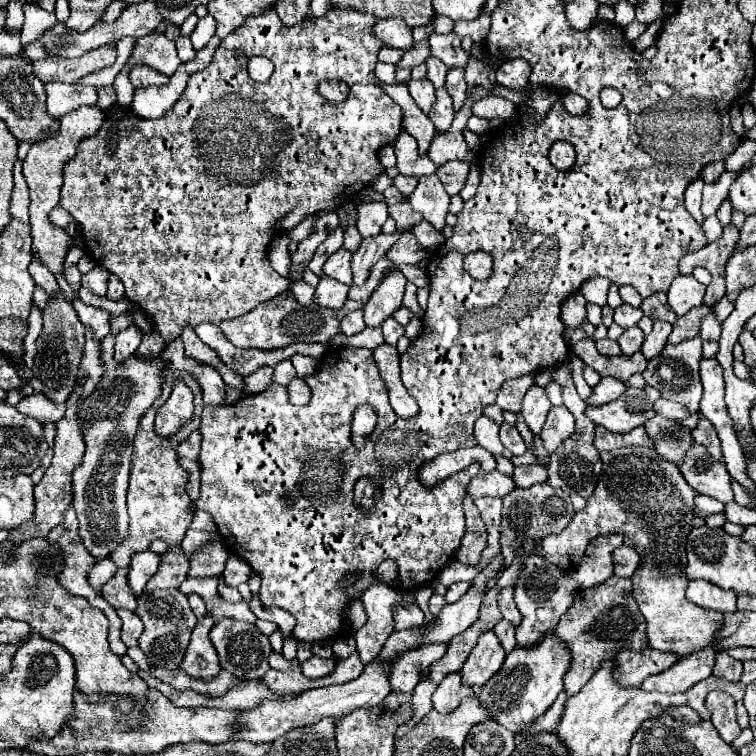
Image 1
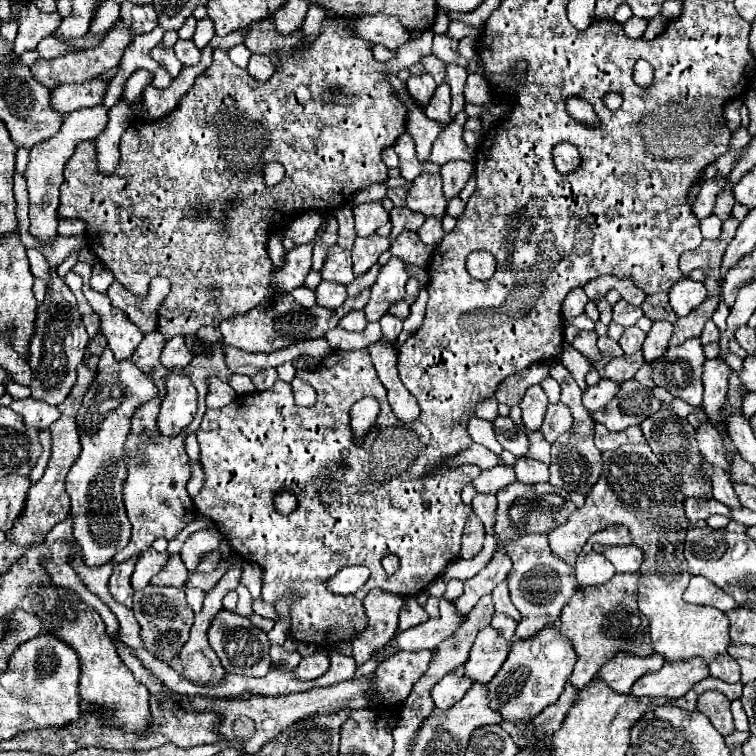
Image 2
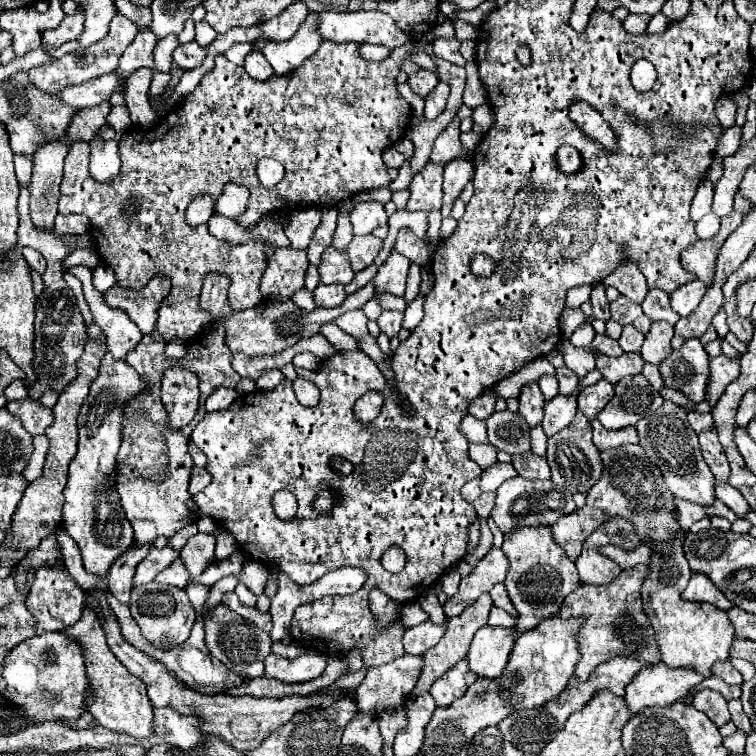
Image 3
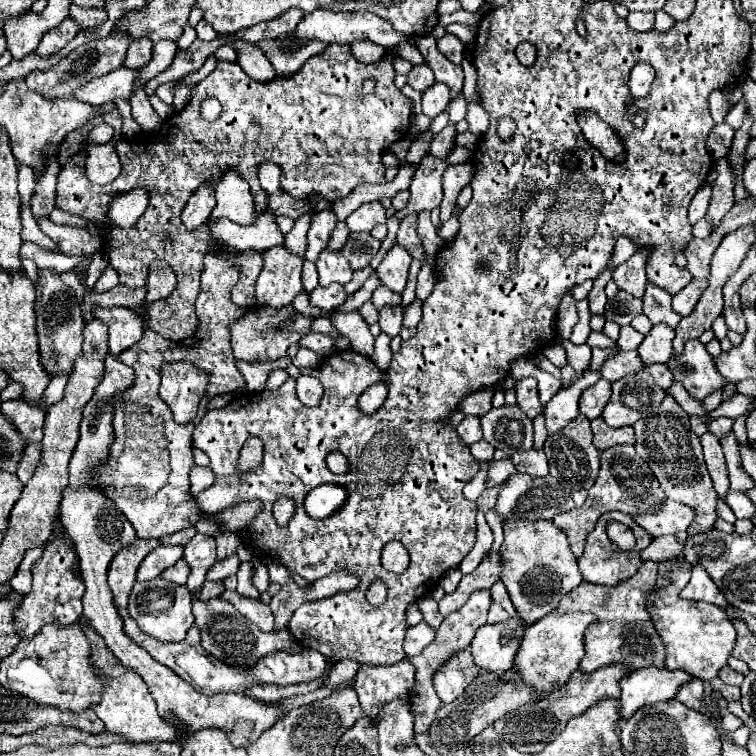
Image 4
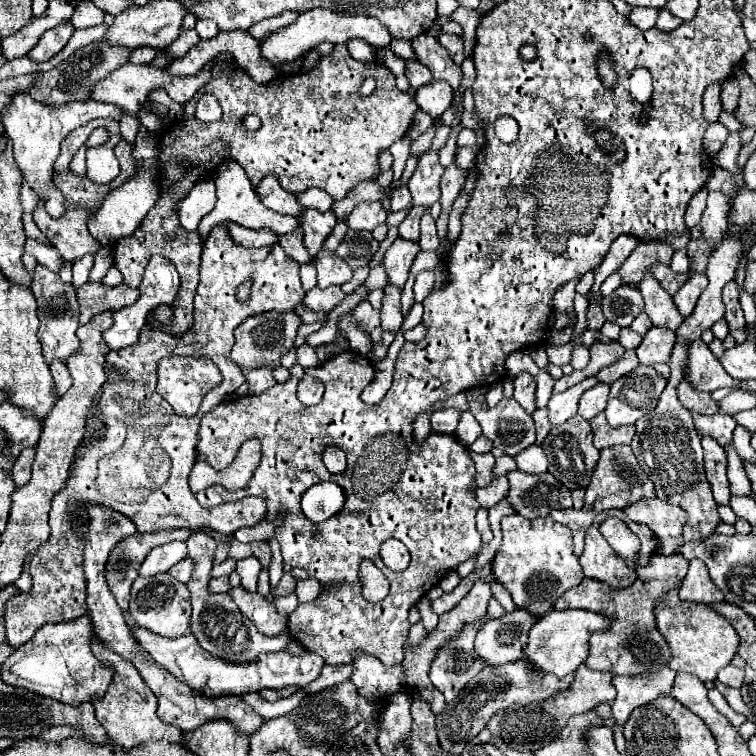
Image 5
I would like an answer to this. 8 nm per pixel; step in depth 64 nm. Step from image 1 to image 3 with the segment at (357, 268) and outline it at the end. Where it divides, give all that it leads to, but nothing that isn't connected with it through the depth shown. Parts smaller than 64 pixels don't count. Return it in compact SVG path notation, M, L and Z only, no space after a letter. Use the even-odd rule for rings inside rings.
M368 234L368 236L354 236L350 246L346 248L346 254L350 258L350 264L352 264L352 270L358 272L366 266L370 266L374 262L374 258L378 256L382 248L382 240Z

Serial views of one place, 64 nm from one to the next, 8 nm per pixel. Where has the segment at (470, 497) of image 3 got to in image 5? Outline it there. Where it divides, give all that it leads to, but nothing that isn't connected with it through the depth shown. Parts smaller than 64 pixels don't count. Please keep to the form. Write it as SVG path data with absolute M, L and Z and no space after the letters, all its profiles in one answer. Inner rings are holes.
M470 452L474 464L476 464L476 480L472 484L472 490L476 488L482 488L482 486L488 486L488 482L492 480L494 476L494 464L496 464L496 458L492 452L486 452L486 454L476 454L476 452Z

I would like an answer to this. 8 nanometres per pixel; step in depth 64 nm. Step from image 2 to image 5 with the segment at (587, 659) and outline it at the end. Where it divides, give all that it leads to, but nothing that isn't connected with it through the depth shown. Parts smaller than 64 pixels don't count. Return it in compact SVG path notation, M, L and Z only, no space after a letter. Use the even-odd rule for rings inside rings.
M652 556L650 564L638 570L638 578L632 586L614 590L608 584L600 584L600 580L584 578L582 584L564 592L554 608L584 608L592 612L602 612L612 618L610 630L602 634L592 634L590 638L590 656L586 666L600 672L612 672L616 676L640 676L648 672L658 672L668 664L672 652L668 642L656 628L654 606L660 596L672 590L682 578L682 568L686 568L688 560L682 556Z

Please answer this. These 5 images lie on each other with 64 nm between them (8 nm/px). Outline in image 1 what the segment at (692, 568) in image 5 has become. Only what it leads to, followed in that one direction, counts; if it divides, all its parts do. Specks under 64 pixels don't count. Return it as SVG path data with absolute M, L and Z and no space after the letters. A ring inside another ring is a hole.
M692 580L686 590L686 598L696 606L718 610L718 612L734 612L736 610L736 594L732 590L722 590L716 584L708 584L704 580Z

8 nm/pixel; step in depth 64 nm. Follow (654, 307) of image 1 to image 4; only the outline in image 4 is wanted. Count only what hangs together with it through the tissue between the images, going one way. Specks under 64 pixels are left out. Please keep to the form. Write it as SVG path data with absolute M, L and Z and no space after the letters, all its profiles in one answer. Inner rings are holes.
M648 282L642 300L644 300L644 314L650 318L652 324L664 322L670 328L676 328L678 322L682 320L682 316L672 310L672 296L664 292L664 288Z

